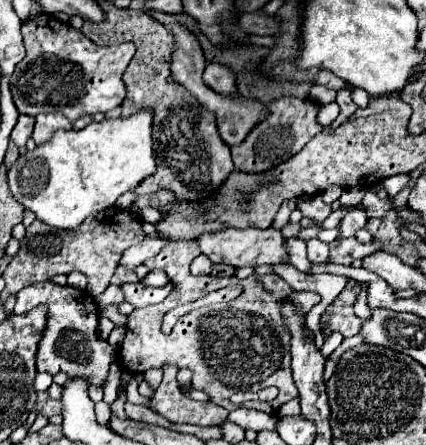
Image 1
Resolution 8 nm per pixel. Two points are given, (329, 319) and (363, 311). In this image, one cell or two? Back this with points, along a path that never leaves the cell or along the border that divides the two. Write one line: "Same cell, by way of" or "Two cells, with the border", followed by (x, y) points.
Two cells, with the border (346, 288), (358, 290), (358, 298), (357, 303), (354, 304), (354, 312), (355, 315), (357, 315), (357, 317), (360, 317), (361, 321)

